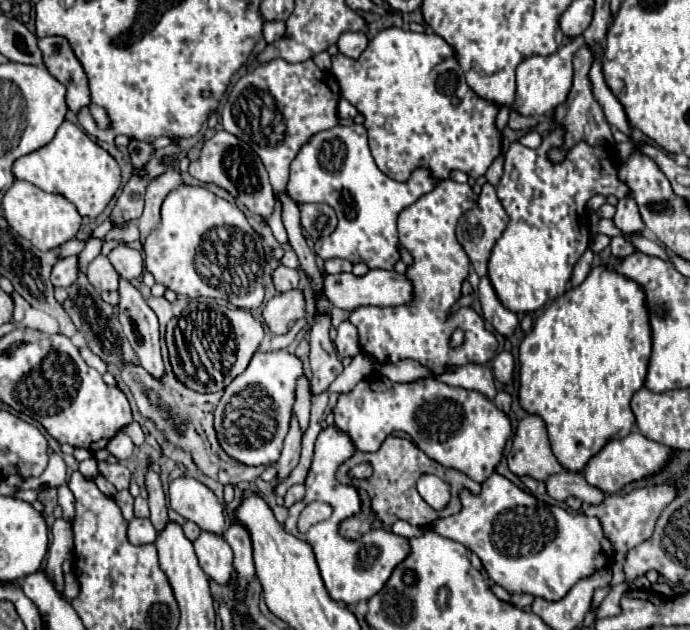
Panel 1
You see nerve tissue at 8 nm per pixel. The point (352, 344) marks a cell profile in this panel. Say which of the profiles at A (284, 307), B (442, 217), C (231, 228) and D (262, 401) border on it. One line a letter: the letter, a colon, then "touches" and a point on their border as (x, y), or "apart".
A: apart
B: touches (357, 332)
C: apart
D: apart

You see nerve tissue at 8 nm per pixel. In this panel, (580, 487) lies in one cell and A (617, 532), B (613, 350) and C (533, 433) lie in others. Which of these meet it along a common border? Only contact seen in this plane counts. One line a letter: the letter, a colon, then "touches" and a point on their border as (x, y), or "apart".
A: touches (599, 504)
B: touches (572, 471)
C: touches (552, 475)

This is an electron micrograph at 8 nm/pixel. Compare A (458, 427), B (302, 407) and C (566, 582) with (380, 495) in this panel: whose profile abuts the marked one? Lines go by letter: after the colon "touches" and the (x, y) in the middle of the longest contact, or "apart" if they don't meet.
A: touches (443, 465)
B: apart
C: touches (448, 515)

